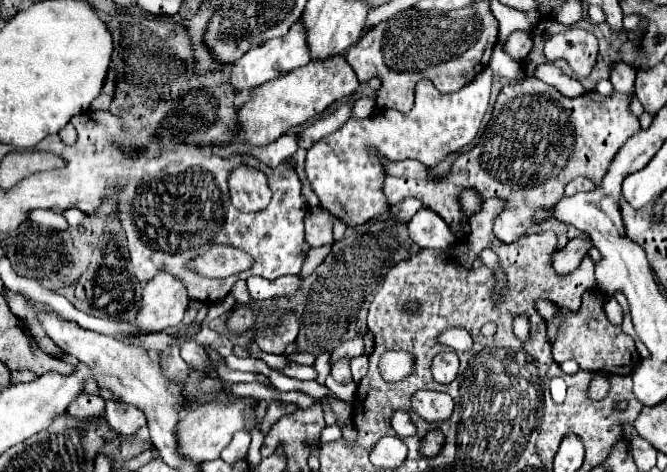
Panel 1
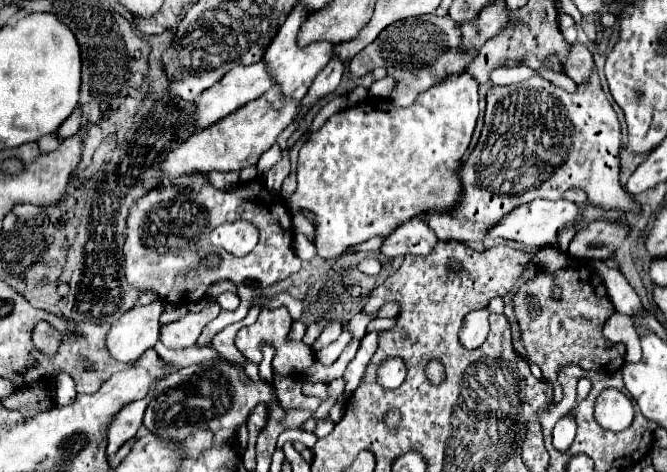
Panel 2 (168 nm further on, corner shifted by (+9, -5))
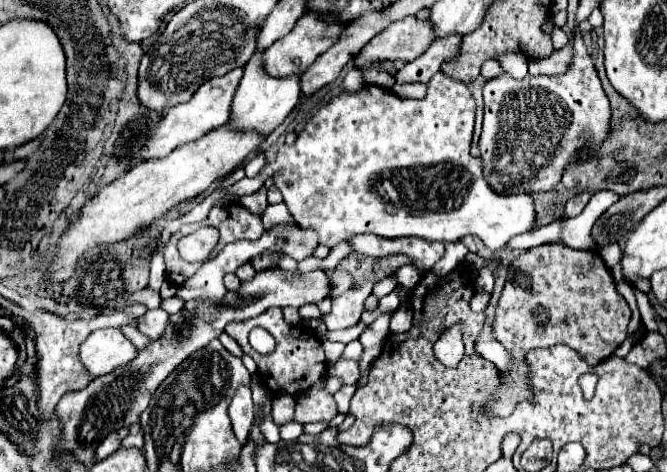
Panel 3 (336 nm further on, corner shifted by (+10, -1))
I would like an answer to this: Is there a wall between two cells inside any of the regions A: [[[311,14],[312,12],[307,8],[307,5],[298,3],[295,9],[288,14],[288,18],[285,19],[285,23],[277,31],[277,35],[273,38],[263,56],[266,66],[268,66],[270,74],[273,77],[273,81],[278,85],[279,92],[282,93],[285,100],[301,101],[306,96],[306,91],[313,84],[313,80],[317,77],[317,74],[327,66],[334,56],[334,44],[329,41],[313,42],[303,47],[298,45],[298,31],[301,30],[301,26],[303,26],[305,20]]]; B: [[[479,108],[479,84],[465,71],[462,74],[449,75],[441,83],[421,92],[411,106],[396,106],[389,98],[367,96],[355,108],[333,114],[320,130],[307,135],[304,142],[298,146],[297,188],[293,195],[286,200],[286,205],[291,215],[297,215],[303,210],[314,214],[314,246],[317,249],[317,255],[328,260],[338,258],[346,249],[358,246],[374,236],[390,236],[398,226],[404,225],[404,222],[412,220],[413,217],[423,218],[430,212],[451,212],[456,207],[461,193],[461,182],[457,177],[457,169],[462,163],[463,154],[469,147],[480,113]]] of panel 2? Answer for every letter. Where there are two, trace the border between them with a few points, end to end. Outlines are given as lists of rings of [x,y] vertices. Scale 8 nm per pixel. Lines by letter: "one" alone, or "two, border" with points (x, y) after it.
A: one
B: one

